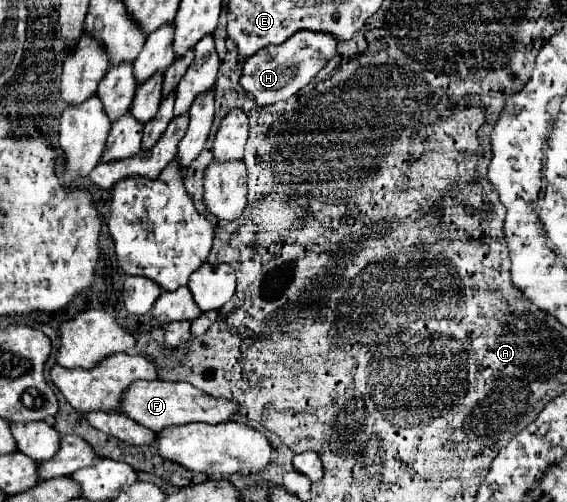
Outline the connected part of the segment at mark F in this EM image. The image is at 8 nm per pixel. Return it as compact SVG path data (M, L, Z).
M137 381L129 387L129 391L123 395L123 413L135 419L137 423L153 429L155 433L163 431L165 427L177 427L187 423L225 423L231 421L233 415L239 413L239 405L229 399L215 399L201 389L197 389L191 383L183 381Z

